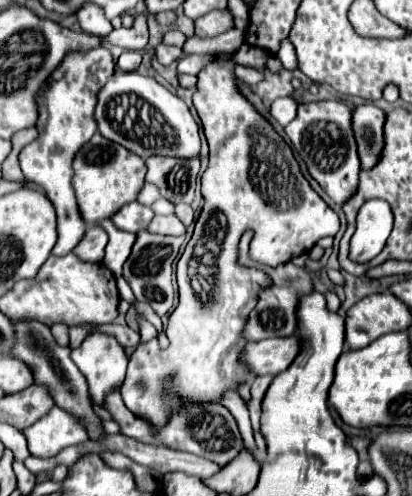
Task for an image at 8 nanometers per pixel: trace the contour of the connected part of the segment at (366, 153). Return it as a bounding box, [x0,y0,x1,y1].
[352,103,386,169]

